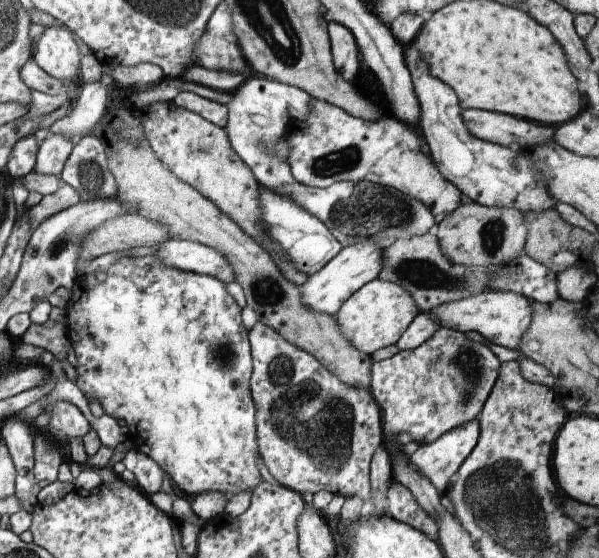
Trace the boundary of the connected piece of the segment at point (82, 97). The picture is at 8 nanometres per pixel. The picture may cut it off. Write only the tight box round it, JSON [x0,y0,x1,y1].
[50,81,109,146]

